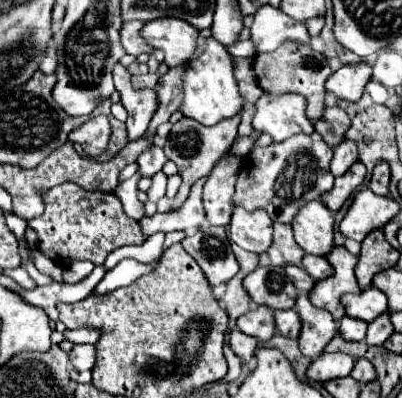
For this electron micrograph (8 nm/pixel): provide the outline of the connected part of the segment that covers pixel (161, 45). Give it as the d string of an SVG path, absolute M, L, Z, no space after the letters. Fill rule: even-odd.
M161 17L147 21L141 29L141 37L147 45L161 49L165 53L165 63L173 67L193 55L199 31L183 19Z

